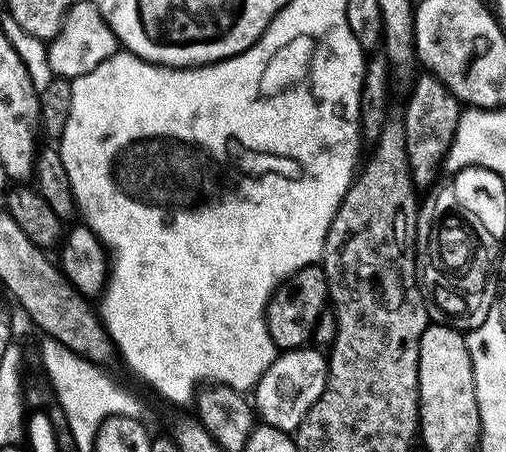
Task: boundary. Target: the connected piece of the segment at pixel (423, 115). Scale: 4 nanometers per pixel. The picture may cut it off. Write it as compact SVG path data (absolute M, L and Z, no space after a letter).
M419 74L409 87L410 96L406 99L406 112L401 112L400 118L404 125L410 178L413 179L415 188L423 189L422 187L432 186L438 170L443 170L446 154L456 135L456 125L464 107L435 75Z

